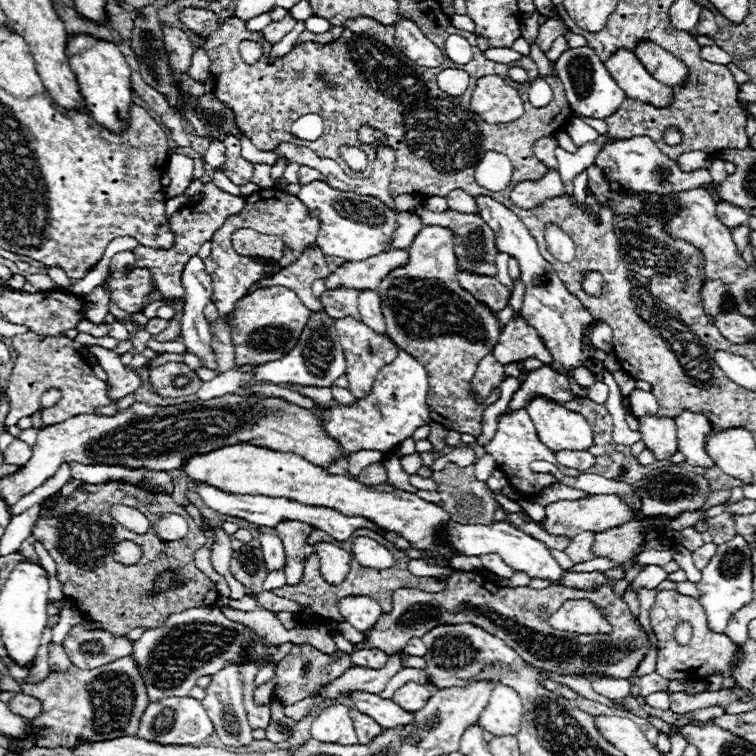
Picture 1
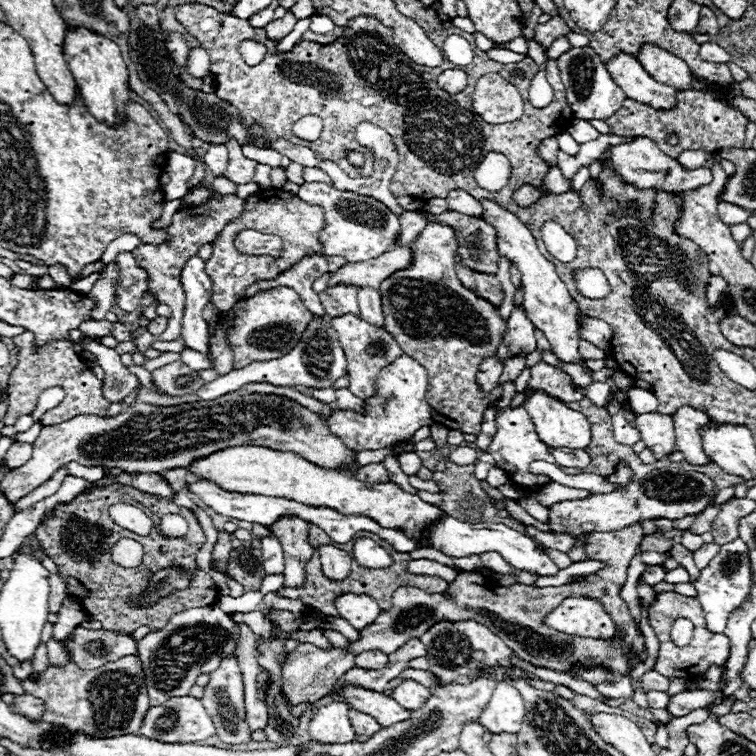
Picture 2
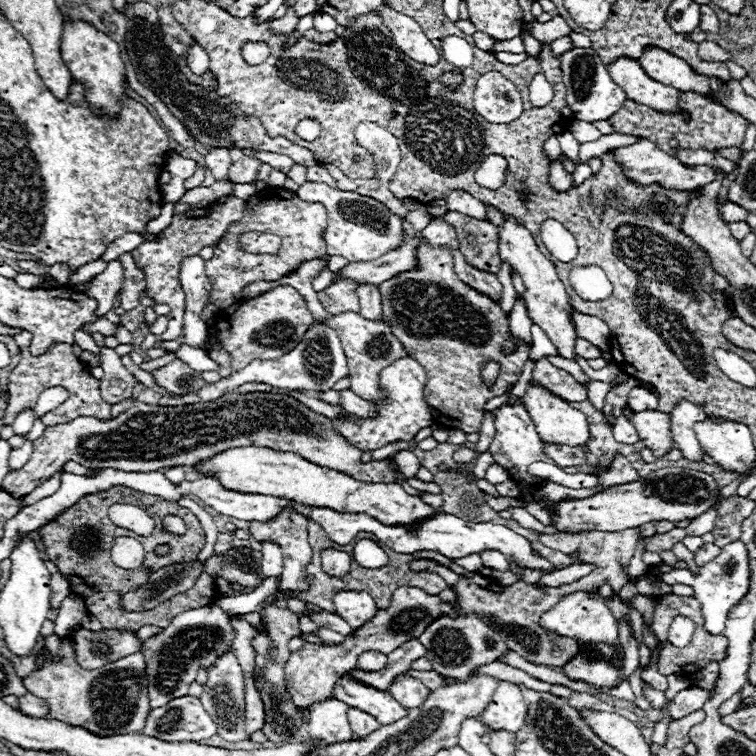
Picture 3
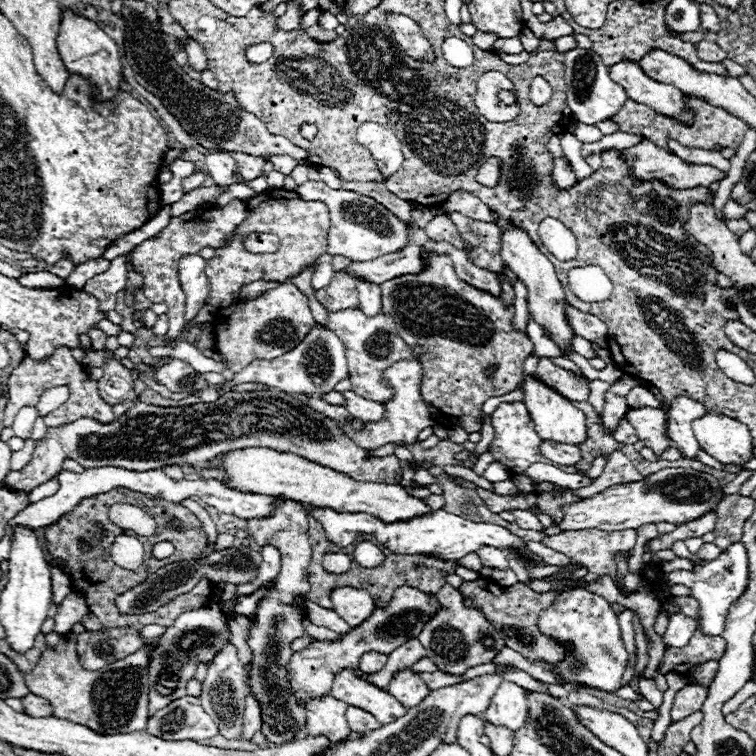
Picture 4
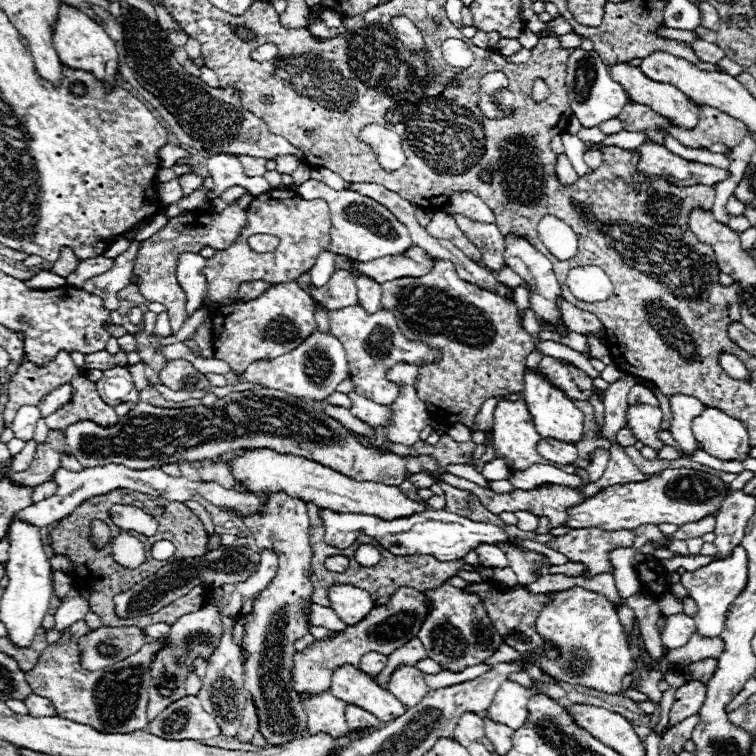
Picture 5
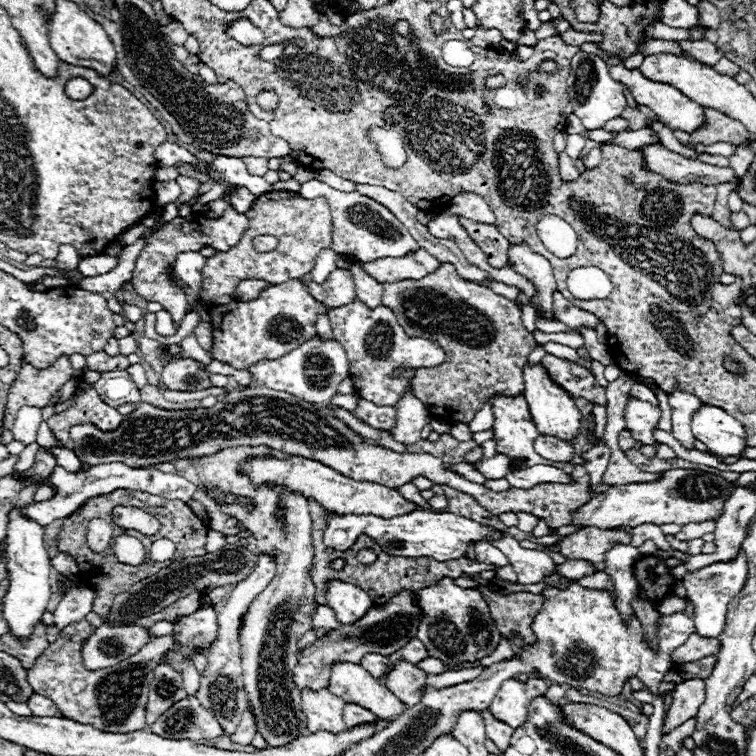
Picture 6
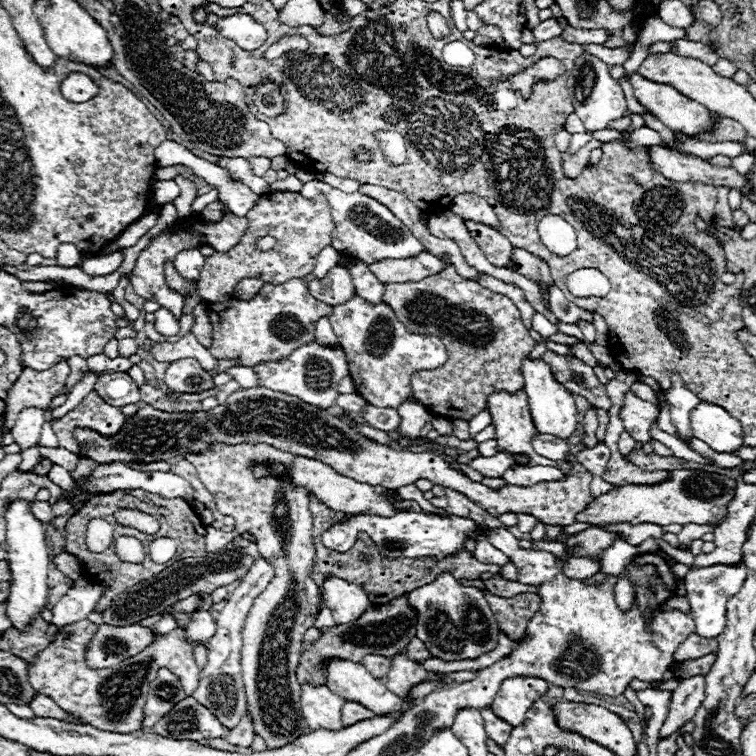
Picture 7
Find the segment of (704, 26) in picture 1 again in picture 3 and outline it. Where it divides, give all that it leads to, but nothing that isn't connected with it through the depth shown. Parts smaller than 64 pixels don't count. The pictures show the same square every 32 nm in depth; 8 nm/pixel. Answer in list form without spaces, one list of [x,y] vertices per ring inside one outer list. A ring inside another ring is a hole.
[[[704,4],[700,6],[700,26],[698,26],[698,30],[712,32],[712,34],[718,34],[718,30],[720,30],[720,24],[718,24],[718,18],[716,18],[714,10],[704,6]]]

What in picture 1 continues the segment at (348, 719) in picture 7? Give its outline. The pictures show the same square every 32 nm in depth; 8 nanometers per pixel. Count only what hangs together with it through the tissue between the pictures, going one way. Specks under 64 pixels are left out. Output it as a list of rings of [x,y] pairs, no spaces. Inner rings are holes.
[[[350,710],[350,718],[356,726],[356,734],[360,742],[372,742],[372,738],[376,738],[376,734],[382,732],[380,724],[376,724],[370,716],[358,712],[358,710]]]

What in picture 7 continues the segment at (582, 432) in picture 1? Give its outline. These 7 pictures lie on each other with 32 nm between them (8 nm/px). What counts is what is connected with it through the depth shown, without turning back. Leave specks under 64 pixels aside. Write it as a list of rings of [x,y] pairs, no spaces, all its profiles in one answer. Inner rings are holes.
[[[524,360],[522,374],[524,374],[524,384],[526,384],[524,392],[528,394],[530,414],[532,414],[532,422],[536,426],[536,430],[540,434],[552,434],[562,440],[570,438],[574,434],[574,430],[578,428],[578,418],[580,418],[580,414],[574,406],[572,394],[568,394],[568,390],[564,386],[560,386],[560,382],[554,380],[554,376],[544,360]]]

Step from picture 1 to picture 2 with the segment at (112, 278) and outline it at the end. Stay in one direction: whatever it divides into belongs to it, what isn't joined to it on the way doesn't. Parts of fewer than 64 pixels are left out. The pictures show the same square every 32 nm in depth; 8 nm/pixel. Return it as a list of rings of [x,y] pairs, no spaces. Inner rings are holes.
[[[131,252],[120,253],[114,260],[120,268],[120,280],[116,284],[116,304],[124,312],[134,312],[142,306],[142,298],[148,292],[148,274],[136,267],[136,260]]]

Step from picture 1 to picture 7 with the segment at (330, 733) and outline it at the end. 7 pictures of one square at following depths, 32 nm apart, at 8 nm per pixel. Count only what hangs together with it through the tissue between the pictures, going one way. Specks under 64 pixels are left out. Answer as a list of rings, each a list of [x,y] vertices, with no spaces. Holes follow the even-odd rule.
[[[302,686],[302,714],[310,730],[340,730],[344,700],[328,690],[328,686]]]

